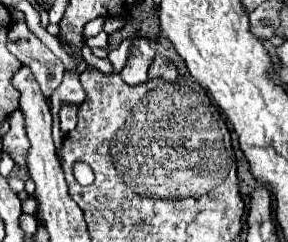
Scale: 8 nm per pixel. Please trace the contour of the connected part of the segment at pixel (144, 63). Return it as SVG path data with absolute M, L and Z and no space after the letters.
M135 38L131 40L131 54L123 66L123 70L119 72L119 76L123 78L125 84L141 84L141 82L147 82L147 68L151 66L153 58L155 58L155 50L151 48L151 42L155 40L149 40L149 38Z

